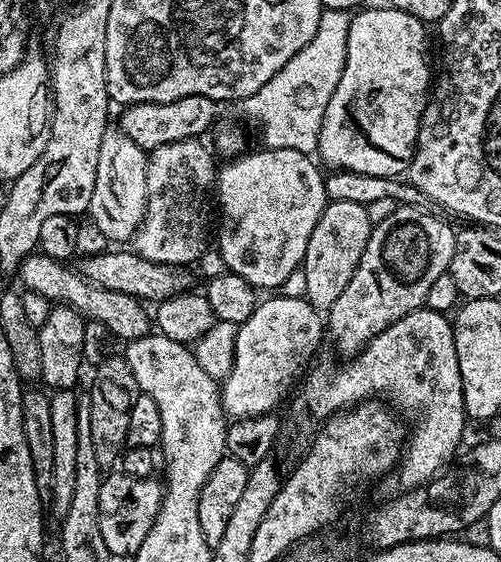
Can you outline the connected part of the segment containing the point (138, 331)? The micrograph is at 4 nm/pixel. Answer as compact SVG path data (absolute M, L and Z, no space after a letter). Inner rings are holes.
M40 253L27 256L21 262L19 276L21 275L21 287L26 291L43 293L43 297L49 299L50 304L74 307L86 320L98 319L113 335L118 335L121 341L138 339L150 334L151 315L145 312L146 304L127 293L115 293L111 289L103 289L97 283L84 279L78 270L69 268L60 259L52 259Z

